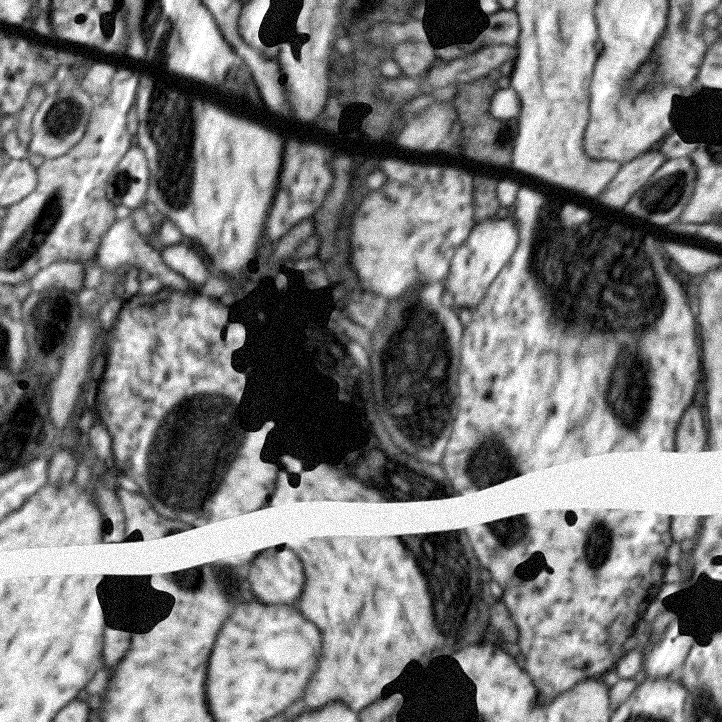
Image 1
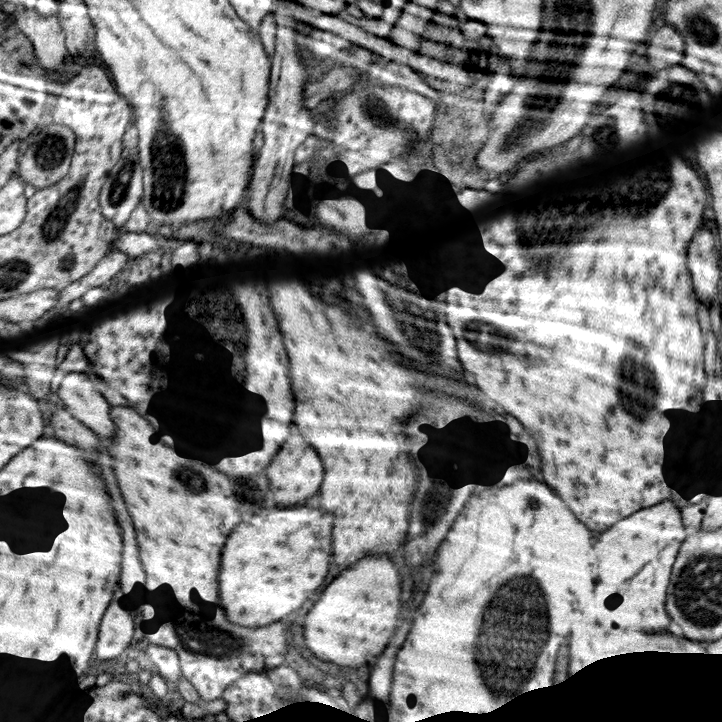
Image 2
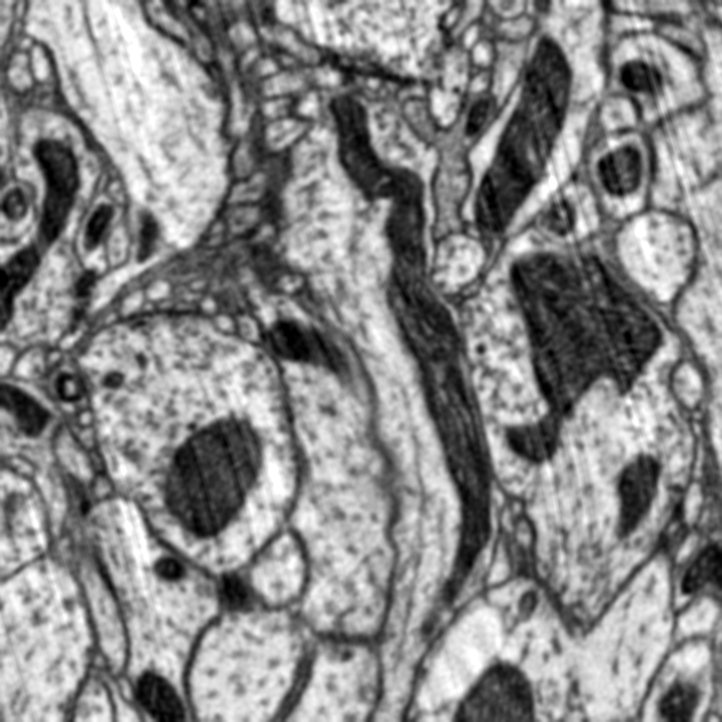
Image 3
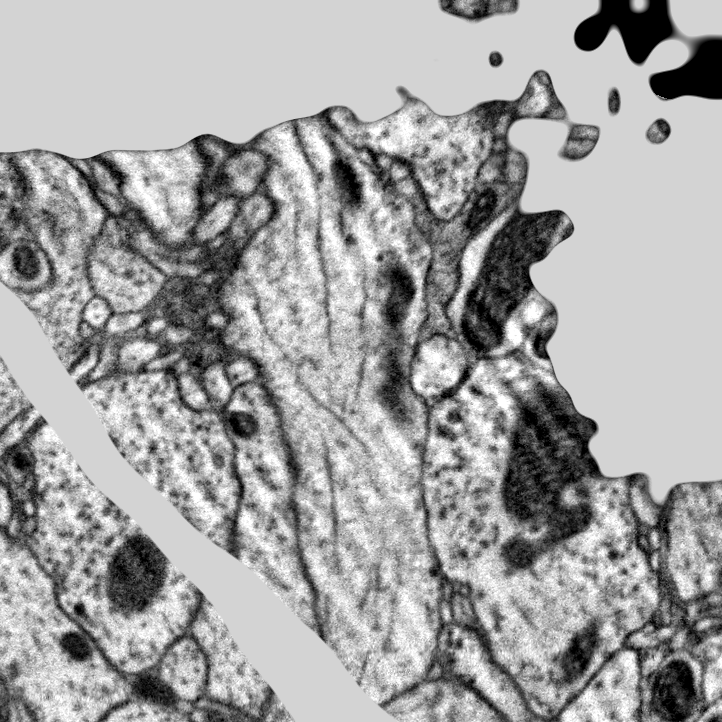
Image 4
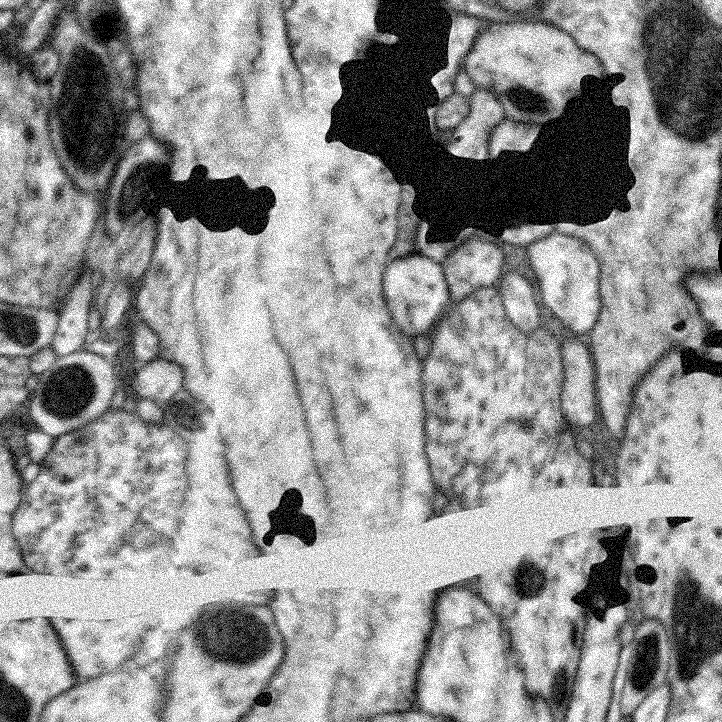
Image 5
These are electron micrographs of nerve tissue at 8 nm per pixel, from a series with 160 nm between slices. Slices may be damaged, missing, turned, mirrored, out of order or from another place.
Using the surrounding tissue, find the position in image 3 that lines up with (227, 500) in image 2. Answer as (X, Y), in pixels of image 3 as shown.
(217, 591)

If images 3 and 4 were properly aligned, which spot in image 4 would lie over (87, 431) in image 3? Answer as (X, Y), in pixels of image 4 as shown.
(26, 508)

